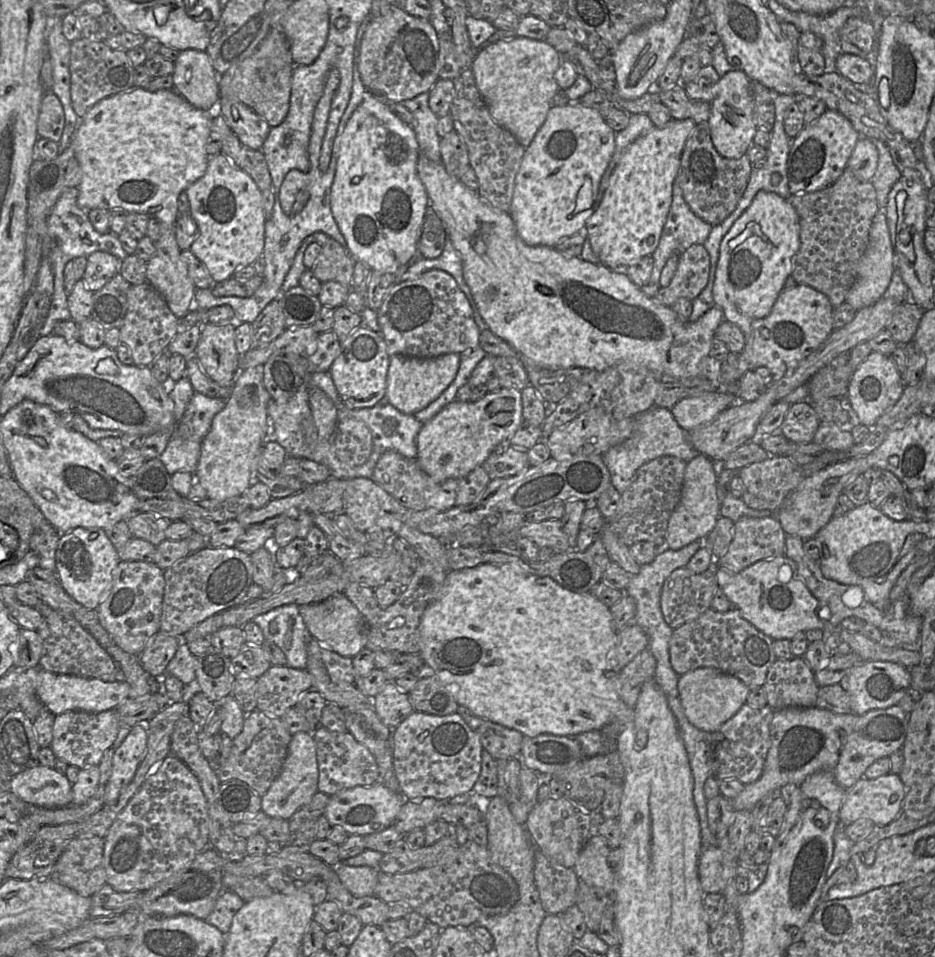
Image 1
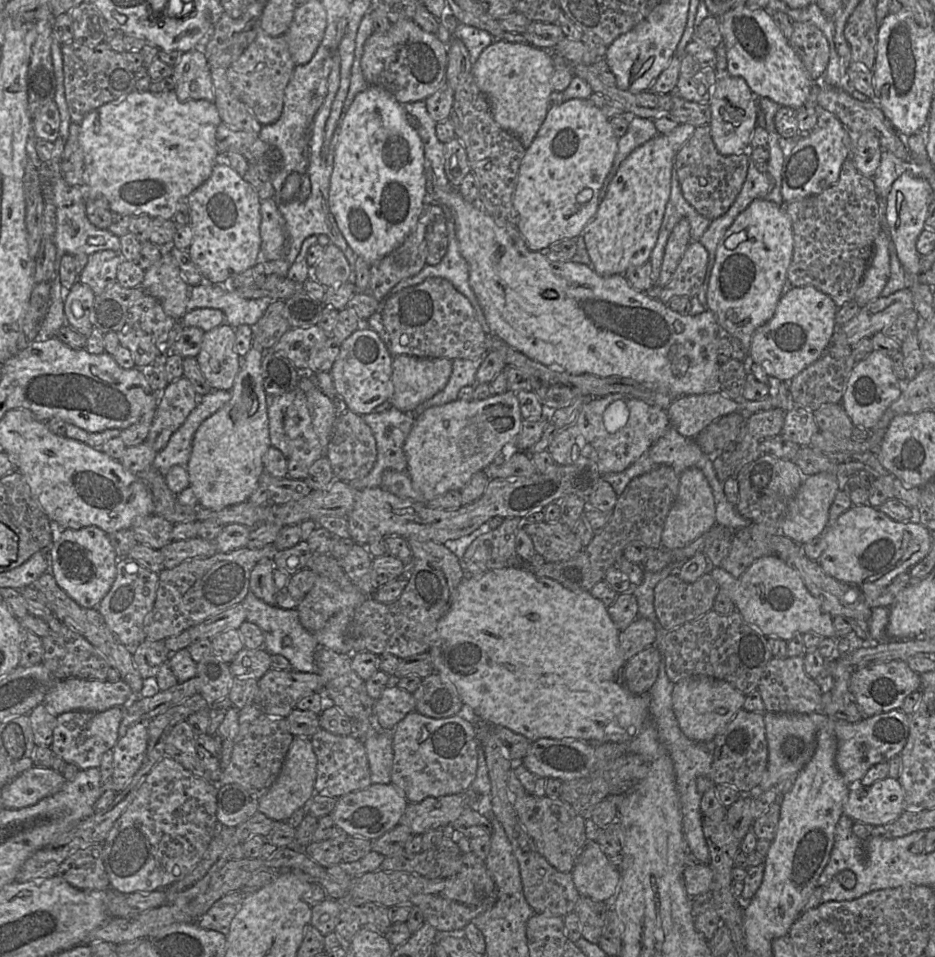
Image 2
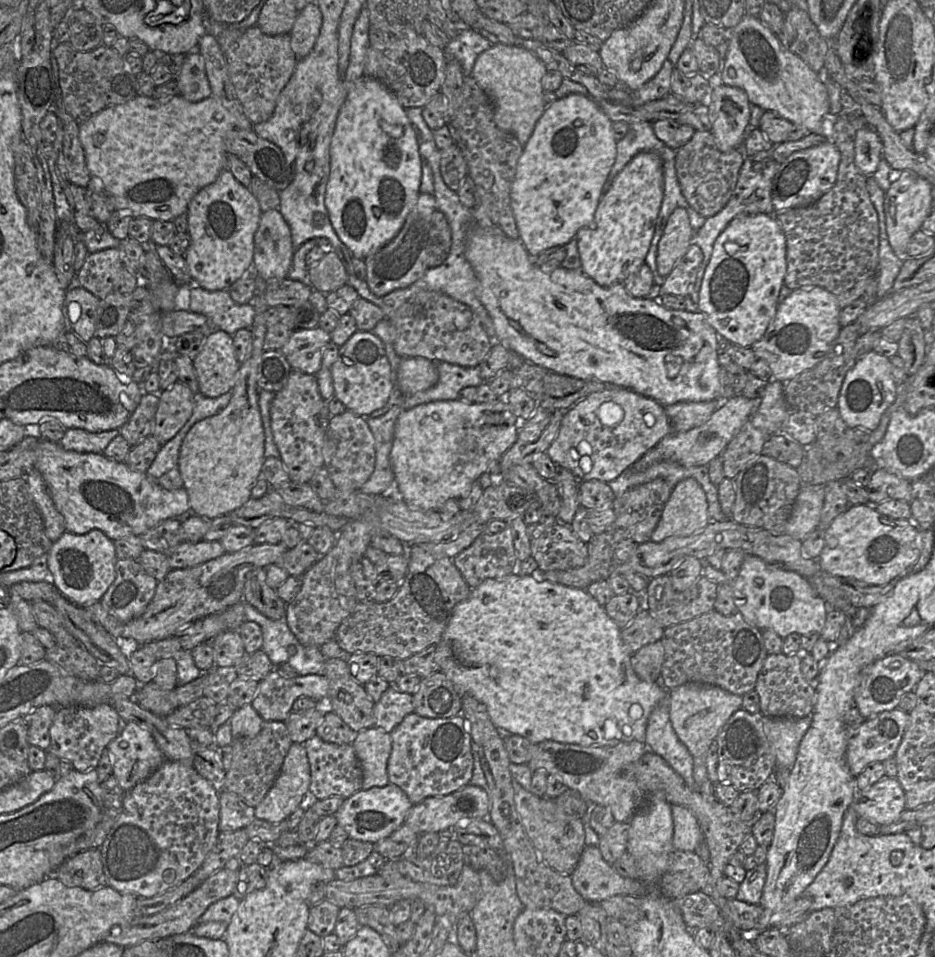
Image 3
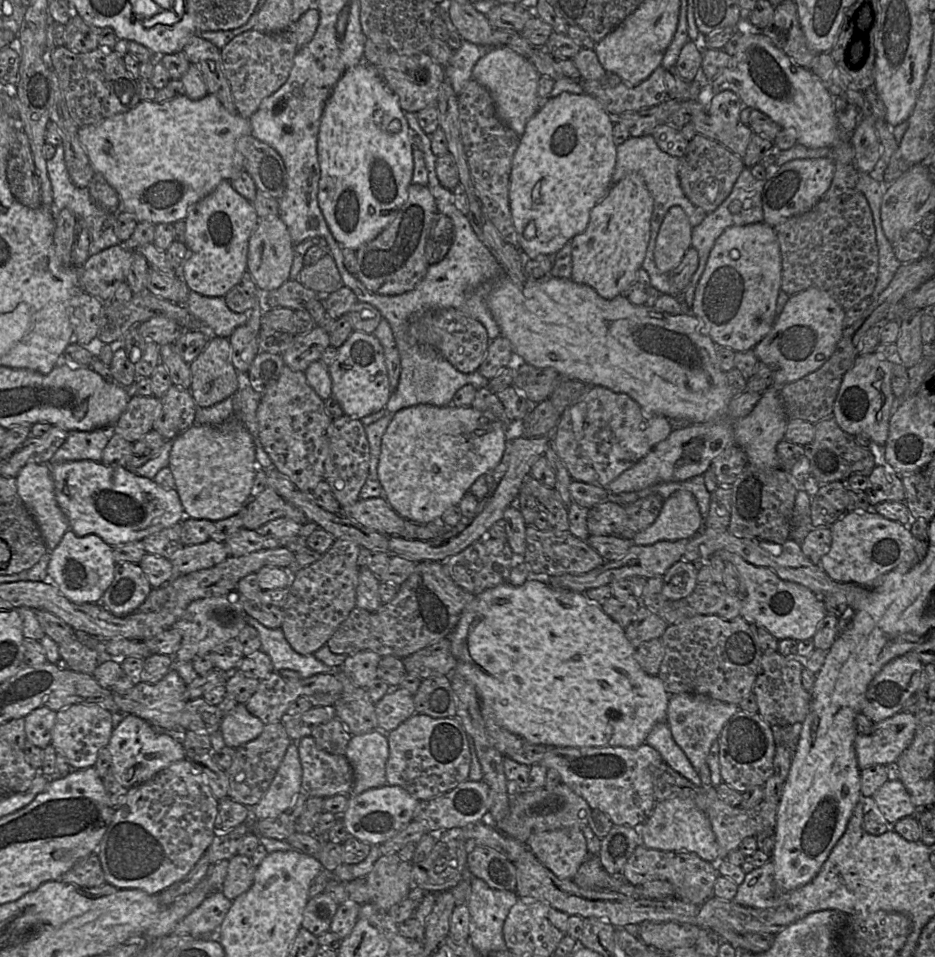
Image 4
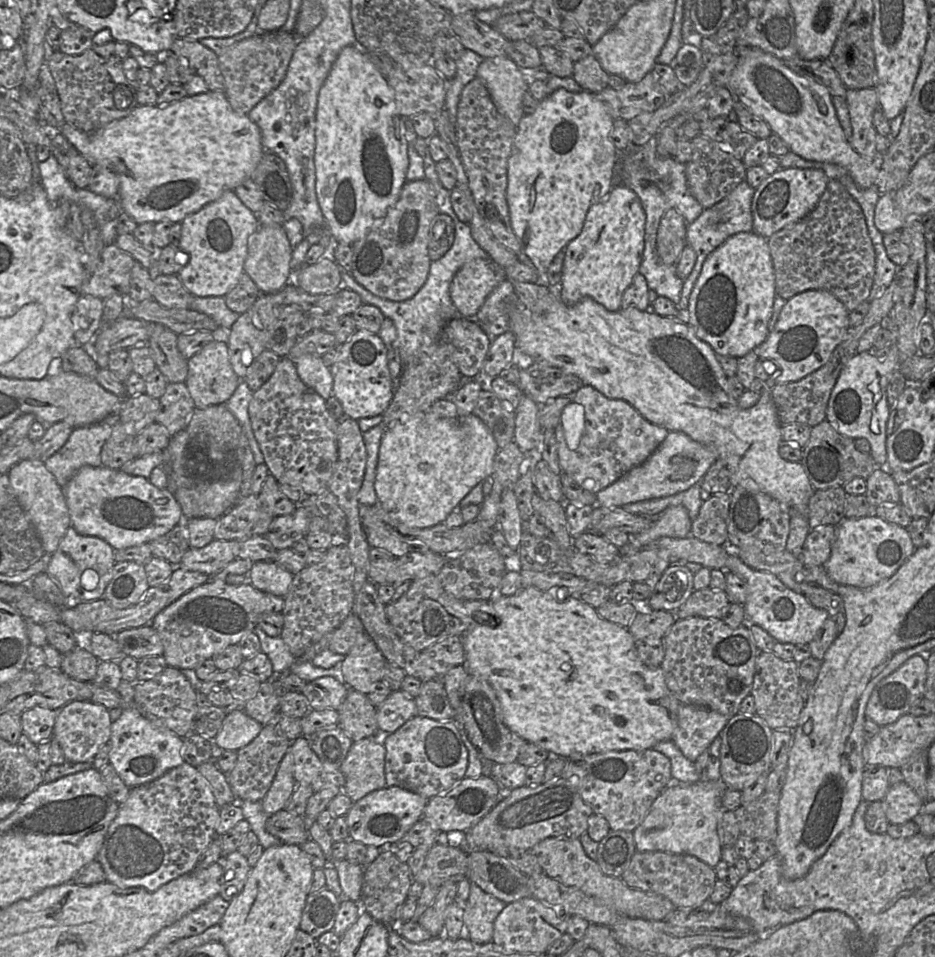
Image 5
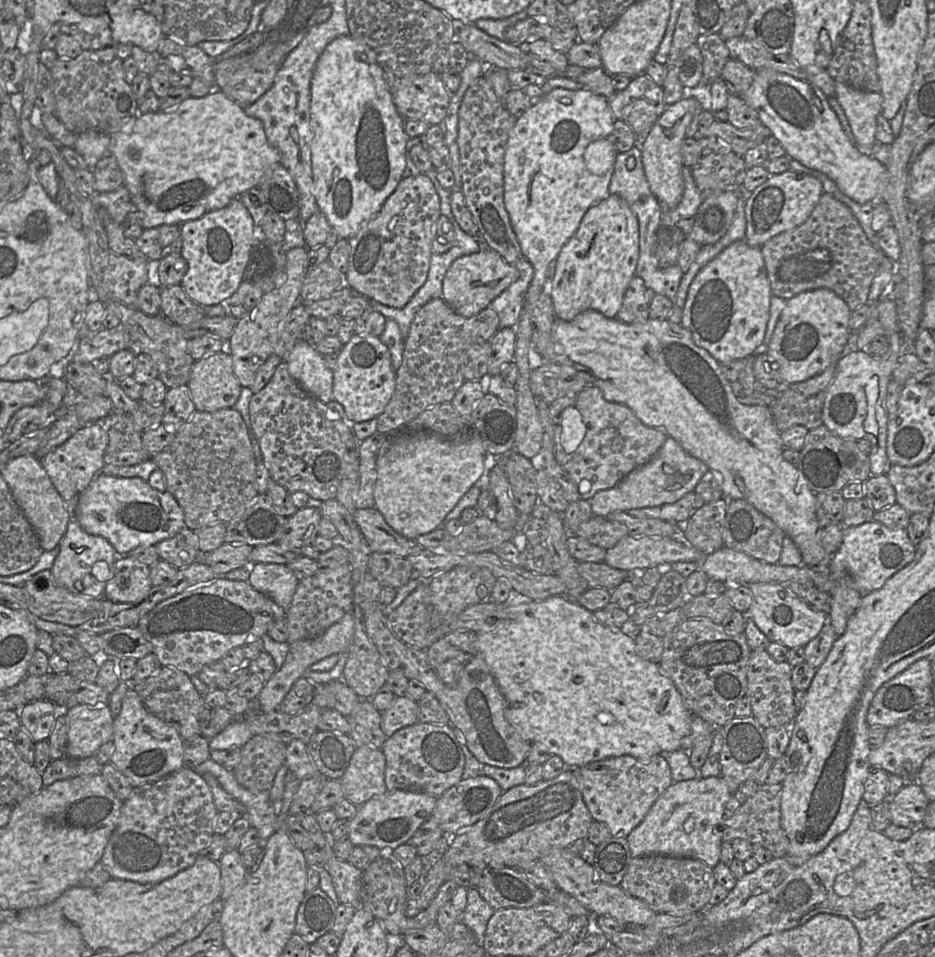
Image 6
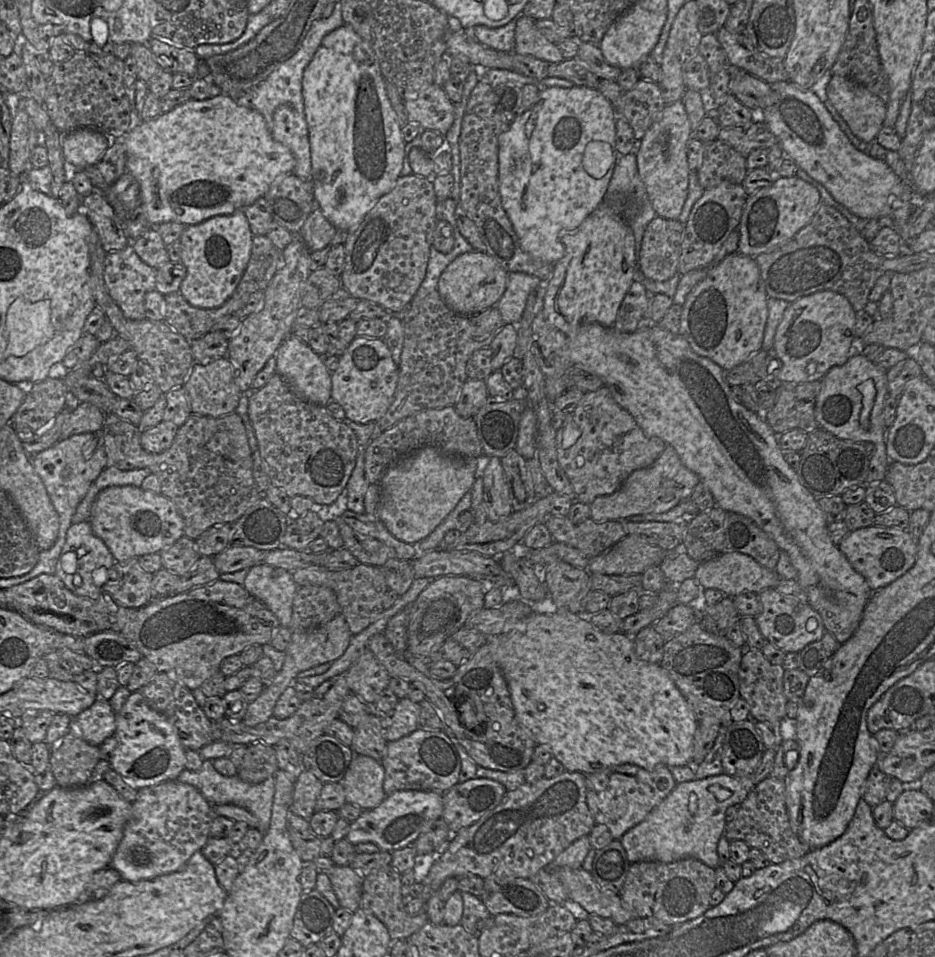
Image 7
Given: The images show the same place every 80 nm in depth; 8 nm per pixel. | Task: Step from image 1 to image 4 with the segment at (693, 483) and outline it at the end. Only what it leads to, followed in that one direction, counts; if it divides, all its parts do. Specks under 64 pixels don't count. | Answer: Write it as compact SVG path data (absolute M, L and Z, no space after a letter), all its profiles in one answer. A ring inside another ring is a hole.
M677 490L664 500L663 507L653 524L637 533L634 545L652 545L662 540L689 538L702 530L704 518L694 495Z

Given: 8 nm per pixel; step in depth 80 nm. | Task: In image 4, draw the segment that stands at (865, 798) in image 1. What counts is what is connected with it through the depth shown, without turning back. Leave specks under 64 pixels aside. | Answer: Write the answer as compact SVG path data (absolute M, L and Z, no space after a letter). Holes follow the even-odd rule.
M900 780L886 781L872 798L889 828L900 819L911 817L917 812L908 791Z

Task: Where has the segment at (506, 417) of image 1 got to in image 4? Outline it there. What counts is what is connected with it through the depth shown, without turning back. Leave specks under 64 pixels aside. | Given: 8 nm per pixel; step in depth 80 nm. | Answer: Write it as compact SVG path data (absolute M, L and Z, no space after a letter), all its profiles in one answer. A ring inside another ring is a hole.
M417 404L402 408L394 414L382 437L381 453L378 464L378 479L385 492L385 499L401 517L409 521L426 524L436 520L441 520L441 516L445 510L452 506L458 506L464 495L469 492L471 485L480 476L486 475L488 472L493 472L503 456L506 442L509 437L510 433L503 422L501 422L492 413L479 411L474 409L472 406L456 407L453 404L448 406Z

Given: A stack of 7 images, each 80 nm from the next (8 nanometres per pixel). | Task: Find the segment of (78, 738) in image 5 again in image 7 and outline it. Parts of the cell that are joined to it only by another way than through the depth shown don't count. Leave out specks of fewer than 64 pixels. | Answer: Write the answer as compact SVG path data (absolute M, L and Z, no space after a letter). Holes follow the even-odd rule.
M98 698L73 718L73 725L83 740L100 746L106 738L115 733L116 713L107 700Z

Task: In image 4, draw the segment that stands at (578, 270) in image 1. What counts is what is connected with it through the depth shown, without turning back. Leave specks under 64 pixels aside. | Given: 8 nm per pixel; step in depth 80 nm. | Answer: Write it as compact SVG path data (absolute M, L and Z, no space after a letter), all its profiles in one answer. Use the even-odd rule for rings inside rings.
M545 275L539 279L529 278L524 289L516 286L508 276L504 276L488 296L488 307L504 335L511 343L513 360L510 367L515 367L518 361L523 361L537 368L553 368L562 378L577 379L589 386L602 386L616 393L624 393L635 400L646 413L663 415L669 420L683 421L687 424L699 424L725 417L729 401L733 398L727 382L726 373L721 369L717 355L716 344L707 335L698 331L700 320L691 312L688 314L671 315L658 311L647 305L632 304L624 295L614 299L604 299L592 287L579 284L570 278L556 278Z

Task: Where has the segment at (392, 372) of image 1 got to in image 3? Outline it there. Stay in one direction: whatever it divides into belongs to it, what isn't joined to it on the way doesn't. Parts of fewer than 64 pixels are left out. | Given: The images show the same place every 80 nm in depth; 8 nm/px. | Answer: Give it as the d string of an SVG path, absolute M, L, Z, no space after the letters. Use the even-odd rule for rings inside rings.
M422 357L402 358L397 371L397 383L404 395L427 390L437 384L436 363Z

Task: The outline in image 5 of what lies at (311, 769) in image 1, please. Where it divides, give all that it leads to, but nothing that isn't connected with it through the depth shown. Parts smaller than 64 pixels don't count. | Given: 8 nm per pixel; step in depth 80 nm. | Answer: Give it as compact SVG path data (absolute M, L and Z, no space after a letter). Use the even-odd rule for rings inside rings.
M288 750L280 762L274 780L265 797L262 799L262 807L265 813L272 815L285 809L295 788L294 758Z

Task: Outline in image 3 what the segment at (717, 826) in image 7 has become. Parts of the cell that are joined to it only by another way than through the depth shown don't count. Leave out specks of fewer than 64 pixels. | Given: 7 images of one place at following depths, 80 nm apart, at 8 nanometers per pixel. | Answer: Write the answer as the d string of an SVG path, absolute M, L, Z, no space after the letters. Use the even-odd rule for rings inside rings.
M673 804L672 816L674 849L696 852L704 841L704 834L694 813L686 806Z

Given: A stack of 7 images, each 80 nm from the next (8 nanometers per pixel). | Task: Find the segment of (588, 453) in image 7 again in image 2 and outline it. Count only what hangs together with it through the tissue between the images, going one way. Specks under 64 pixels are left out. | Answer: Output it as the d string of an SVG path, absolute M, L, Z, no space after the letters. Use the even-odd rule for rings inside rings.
M610 394L597 397L585 404L577 415L575 421L566 429L559 432L546 449L554 463L559 465L572 465L581 453L577 447L583 449L585 443L591 445L592 452L588 459L596 463L599 473L603 476L608 473L618 473L625 470L657 440L670 426L669 418L664 409L657 405L647 404L645 401L627 397L623 394Z

